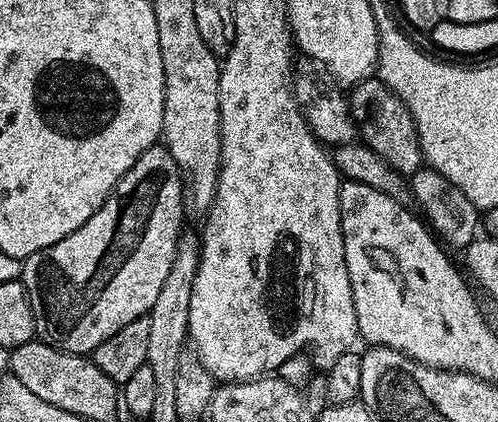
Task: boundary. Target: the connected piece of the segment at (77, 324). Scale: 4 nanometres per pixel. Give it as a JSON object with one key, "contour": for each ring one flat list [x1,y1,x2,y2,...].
{"contour":[[157,142,149,150,145,150,145,154,141,154,141,158,137,158,137,162,133,162,131,169,120,178,107,201,95,211,93,218,89,218,89,222,85,222,80,228,73,230,73,234,61,238,61,242,57,242,45,250,37,250,37,254,29,254,27,259,22,261,21,279,29,294,29,302,33,306,36,337,44,344,52,344,54,348,59,348,63,352,91,354,95,348,106,339,111,338,123,326,128,326,134,319,147,315,151,311,153,302,157,302,157,294,160,293,161,286,164,285,165,278,168,277,169,270,173,267,173,260,177,254,177,242,185,231,183,204,185,208,185,181,179,171,179,164,173,158,173,154,169,154,167,147]]}

